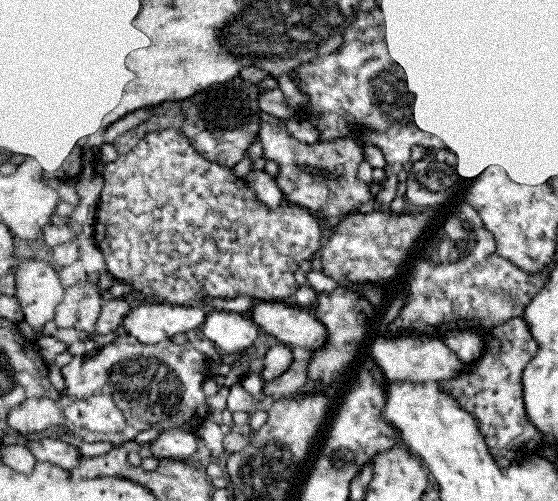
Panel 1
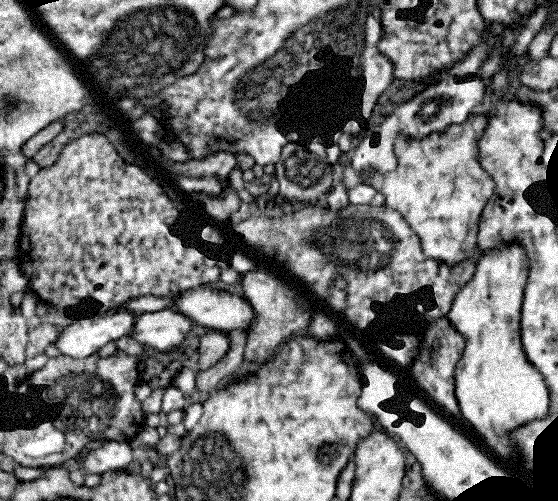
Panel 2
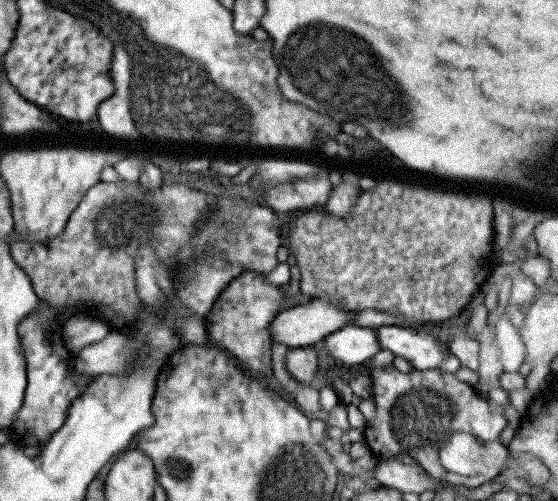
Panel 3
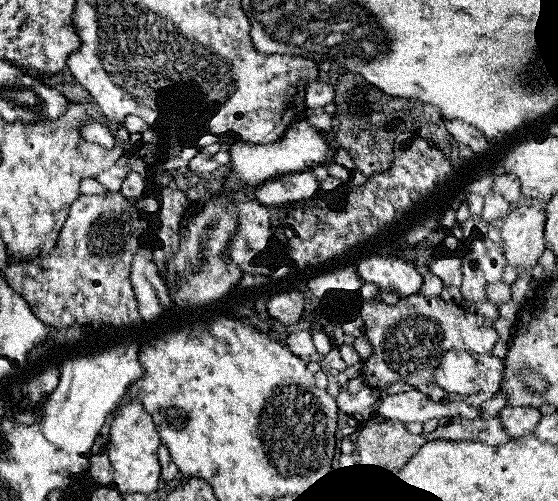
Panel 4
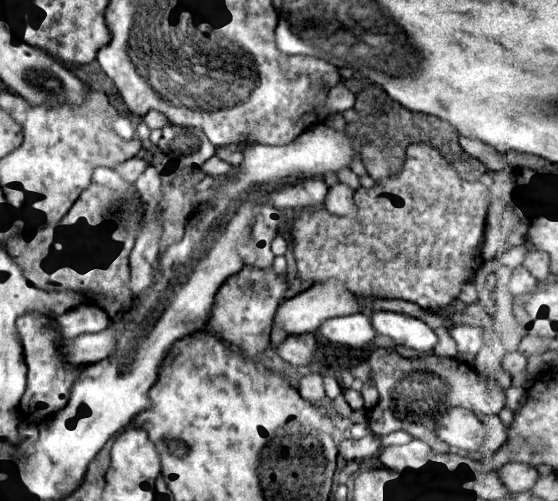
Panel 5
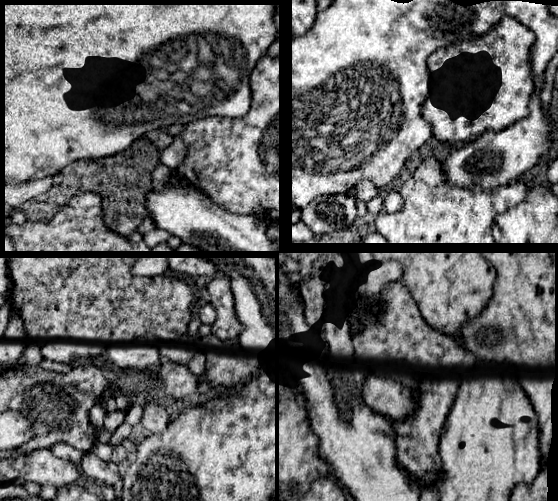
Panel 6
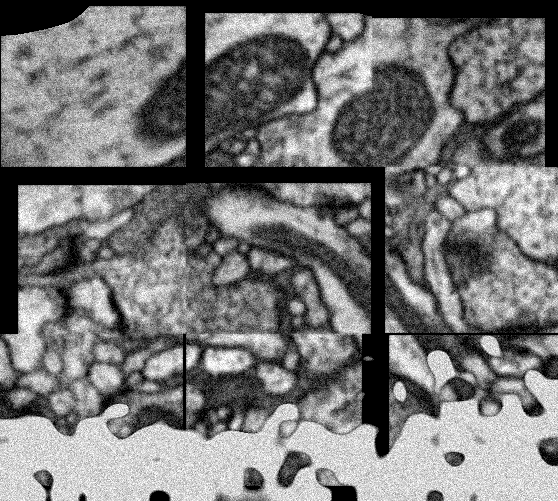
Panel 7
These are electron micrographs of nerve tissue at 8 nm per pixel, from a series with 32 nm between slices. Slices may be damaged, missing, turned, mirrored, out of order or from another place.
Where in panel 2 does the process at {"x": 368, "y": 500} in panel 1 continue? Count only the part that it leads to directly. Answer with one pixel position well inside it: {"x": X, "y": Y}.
{"x": 380, "y": 466}

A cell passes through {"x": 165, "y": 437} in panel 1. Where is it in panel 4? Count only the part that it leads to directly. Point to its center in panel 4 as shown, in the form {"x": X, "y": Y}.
{"x": 411, "y": 406}

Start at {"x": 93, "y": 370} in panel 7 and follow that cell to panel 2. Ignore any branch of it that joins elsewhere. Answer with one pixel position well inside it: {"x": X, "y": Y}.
{"x": 39, "y": 337}

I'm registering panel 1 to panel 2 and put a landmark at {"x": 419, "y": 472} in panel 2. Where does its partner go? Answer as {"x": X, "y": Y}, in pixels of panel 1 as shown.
{"x": 439, "y": 493}

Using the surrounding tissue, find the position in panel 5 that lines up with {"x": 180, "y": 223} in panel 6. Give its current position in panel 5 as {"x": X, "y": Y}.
{"x": 327, "y": 162}

